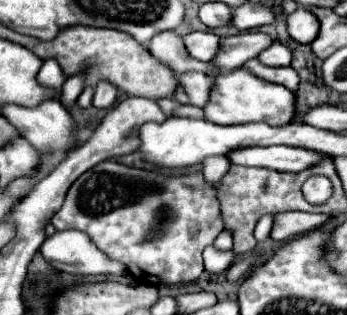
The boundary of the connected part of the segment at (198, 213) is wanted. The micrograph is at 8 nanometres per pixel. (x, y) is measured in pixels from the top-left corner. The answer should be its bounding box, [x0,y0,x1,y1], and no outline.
[51,160,223,284]

